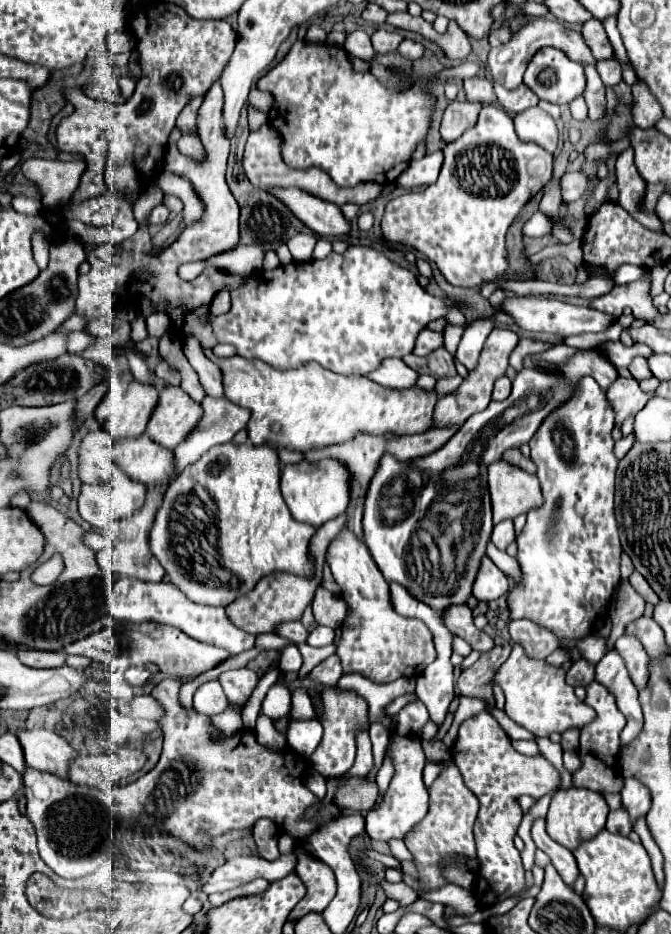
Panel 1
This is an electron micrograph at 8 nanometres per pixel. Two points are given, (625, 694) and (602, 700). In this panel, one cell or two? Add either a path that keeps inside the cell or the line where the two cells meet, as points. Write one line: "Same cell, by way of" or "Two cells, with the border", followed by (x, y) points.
Two cells, with the border (595, 680), (604, 685), (615, 696), (617, 707), (626, 717), (625, 728), (620, 734), (619, 761)

